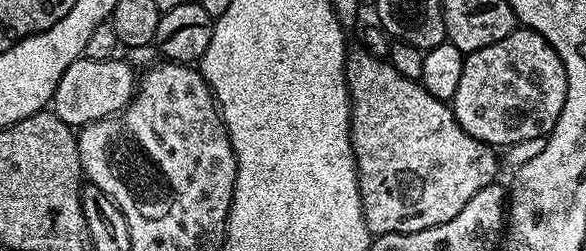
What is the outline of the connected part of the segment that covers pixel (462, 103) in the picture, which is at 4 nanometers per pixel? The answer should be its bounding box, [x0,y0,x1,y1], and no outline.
[450,28,567,148]

